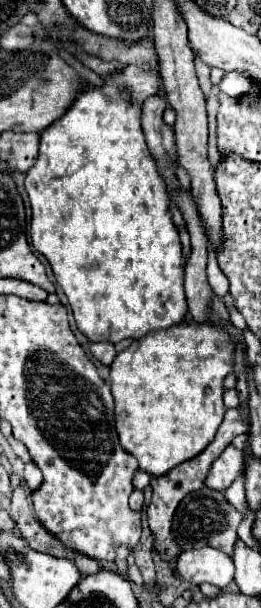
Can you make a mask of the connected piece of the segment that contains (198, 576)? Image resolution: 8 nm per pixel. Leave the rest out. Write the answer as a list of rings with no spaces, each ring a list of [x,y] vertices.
[[[212,547],[182,551],[174,563],[174,577],[192,585],[212,583],[224,589],[234,579],[232,559]]]

